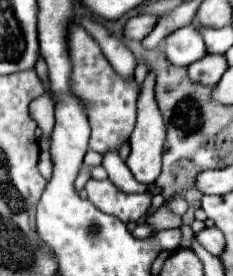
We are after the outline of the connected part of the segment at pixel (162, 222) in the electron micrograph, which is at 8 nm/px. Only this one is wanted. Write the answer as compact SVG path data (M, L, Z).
M161 206L155 214L147 216L147 224L151 224L155 228L155 232L159 230L167 230L167 228L179 228L181 224L181 216L171 214L165 206Z

